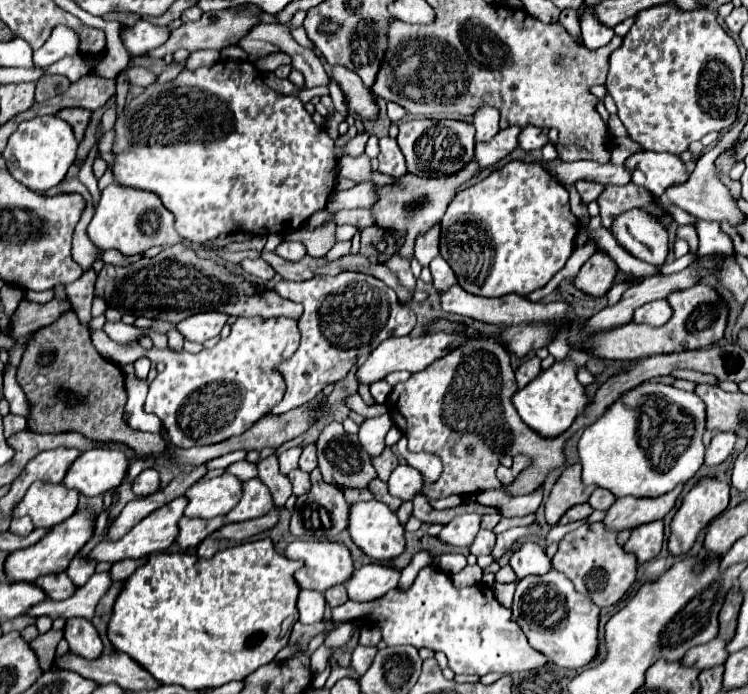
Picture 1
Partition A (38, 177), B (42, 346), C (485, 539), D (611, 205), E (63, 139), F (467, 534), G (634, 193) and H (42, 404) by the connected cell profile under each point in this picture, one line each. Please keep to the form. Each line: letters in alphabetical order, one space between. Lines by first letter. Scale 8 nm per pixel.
A E
B H
C
D G
F

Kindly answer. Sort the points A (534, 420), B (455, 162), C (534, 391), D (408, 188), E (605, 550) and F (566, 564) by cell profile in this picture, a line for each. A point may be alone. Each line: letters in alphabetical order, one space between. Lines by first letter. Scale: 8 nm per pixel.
A C
B
D
E F

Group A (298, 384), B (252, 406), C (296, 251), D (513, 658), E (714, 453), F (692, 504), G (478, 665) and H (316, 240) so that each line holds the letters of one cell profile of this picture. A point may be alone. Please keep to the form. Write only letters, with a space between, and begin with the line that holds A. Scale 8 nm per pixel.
A
B
C
D G
E
F
H

